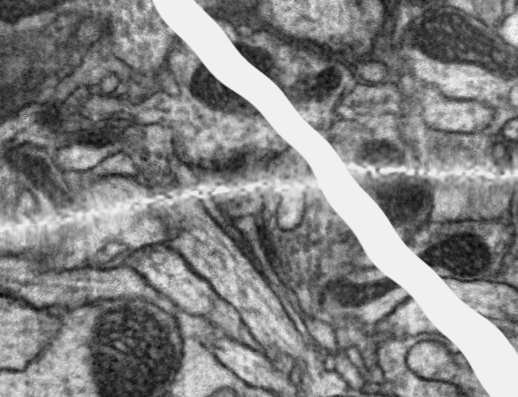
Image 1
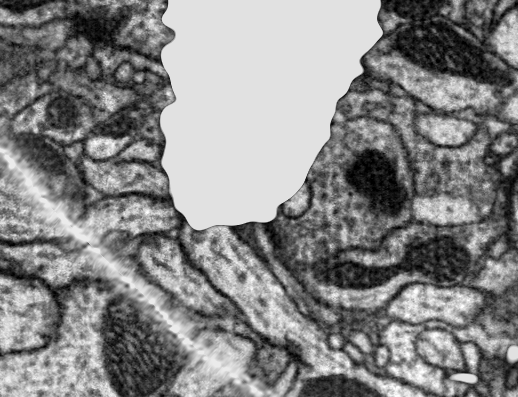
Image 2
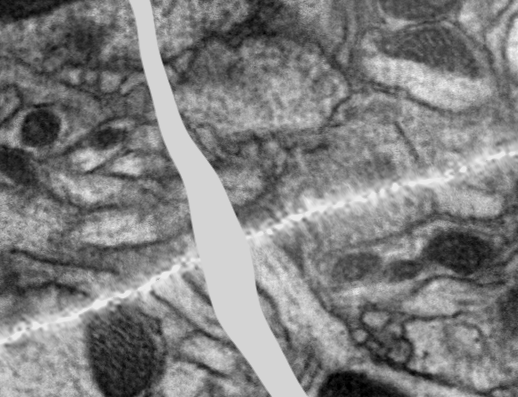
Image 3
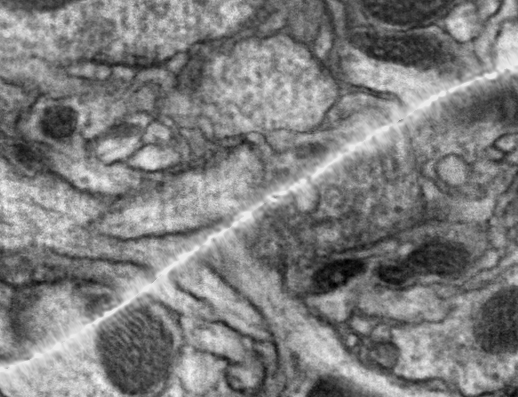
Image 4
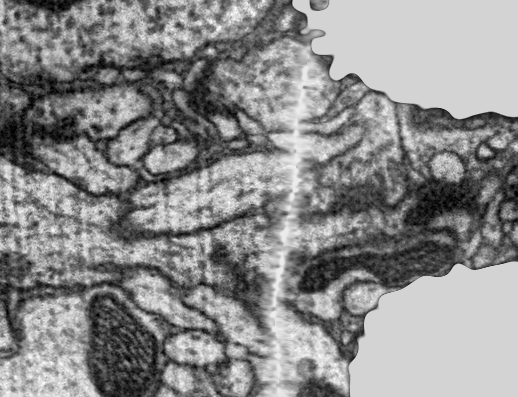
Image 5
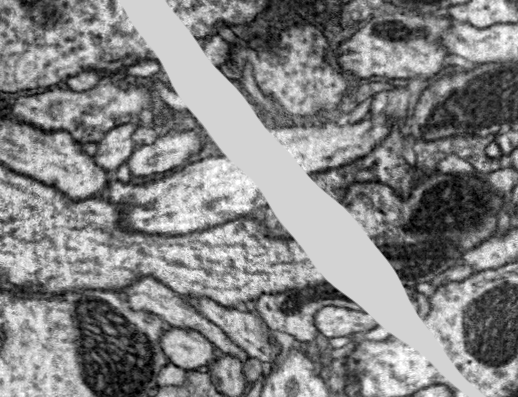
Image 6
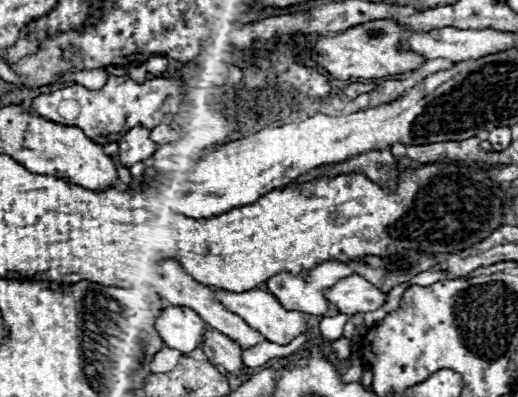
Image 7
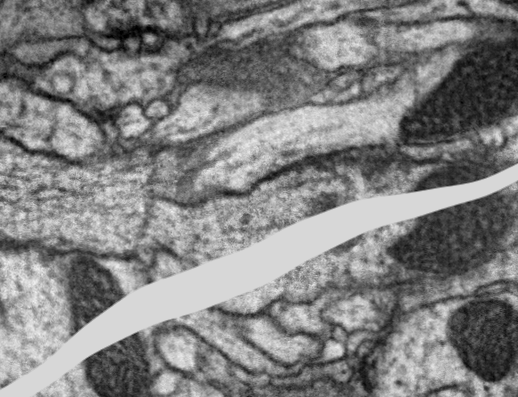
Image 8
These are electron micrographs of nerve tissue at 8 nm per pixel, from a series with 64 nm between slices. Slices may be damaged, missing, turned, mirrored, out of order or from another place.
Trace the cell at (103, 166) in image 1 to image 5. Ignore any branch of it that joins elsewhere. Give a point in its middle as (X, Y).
(163, 160)

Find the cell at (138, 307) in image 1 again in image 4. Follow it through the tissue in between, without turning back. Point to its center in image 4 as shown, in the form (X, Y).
(99, 344)

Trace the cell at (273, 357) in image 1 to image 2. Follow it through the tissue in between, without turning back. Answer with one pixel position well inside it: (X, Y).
(275, 359)

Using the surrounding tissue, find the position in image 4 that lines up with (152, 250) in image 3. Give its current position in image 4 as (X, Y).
(175, 241)

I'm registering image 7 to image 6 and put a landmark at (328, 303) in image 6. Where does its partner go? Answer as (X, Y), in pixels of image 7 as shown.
(353, 273)

